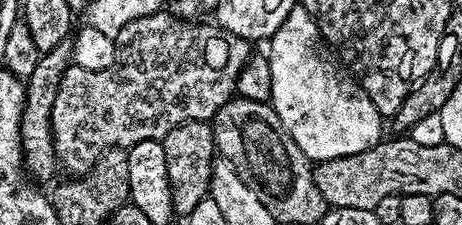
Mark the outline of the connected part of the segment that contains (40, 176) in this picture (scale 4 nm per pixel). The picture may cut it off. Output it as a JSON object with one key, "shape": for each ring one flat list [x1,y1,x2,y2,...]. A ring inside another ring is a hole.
{"shape":[[66,39,58,46,54,46,54,50,41,55,34,74,30,74,30,78,26,81,24,109,20,119,20,138,18,143,26,165,27,175,41,185,48,183,48,185,51,185,57,179,58,161,56,151,53,148,52,111,54,110,54,98,58,96,58,86,62,82,62,74,71,64,72,41,71,39]]}

